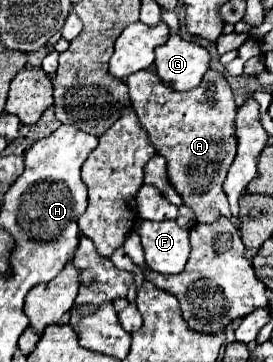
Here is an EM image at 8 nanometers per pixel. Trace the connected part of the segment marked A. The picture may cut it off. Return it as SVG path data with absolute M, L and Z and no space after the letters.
M208 69L196 89L174 91L166 87L156 73L138 71L128 77L126 85L142 129L156 153L166 157L170 185L178 191L184 205L194 211L196 221L212 223L218 217L230 217L222 183L236 157L234 117L238 107L224 75Z

